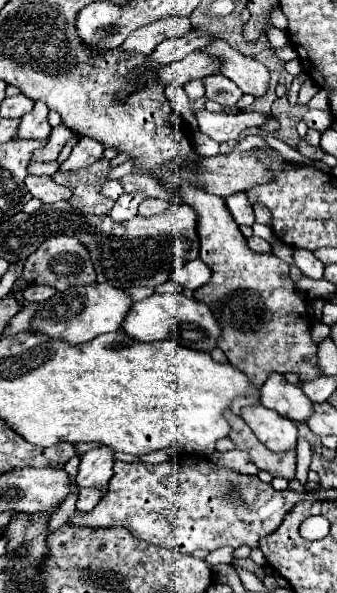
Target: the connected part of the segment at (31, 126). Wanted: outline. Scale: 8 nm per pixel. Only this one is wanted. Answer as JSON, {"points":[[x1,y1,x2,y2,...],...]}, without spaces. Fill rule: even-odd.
{"points":[[34,102,34,110,20,118,20,130,16,138,36,138,44,140,50,136,50,124,48,124,48,106,44,102]]}

